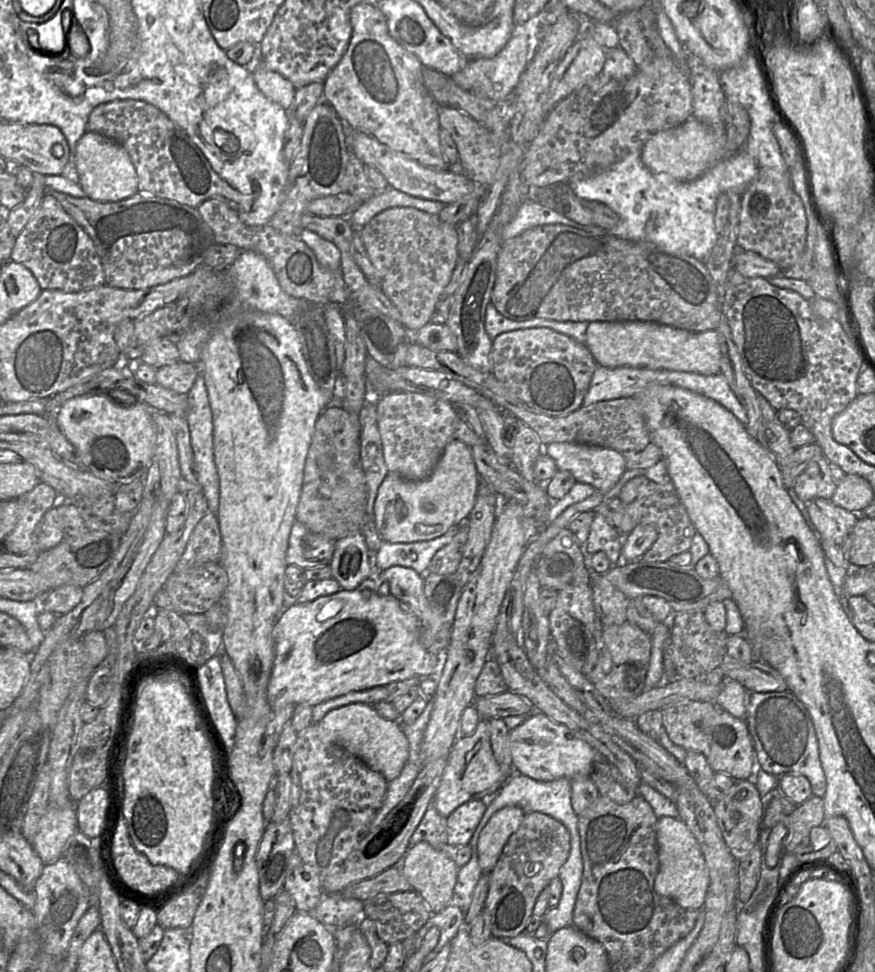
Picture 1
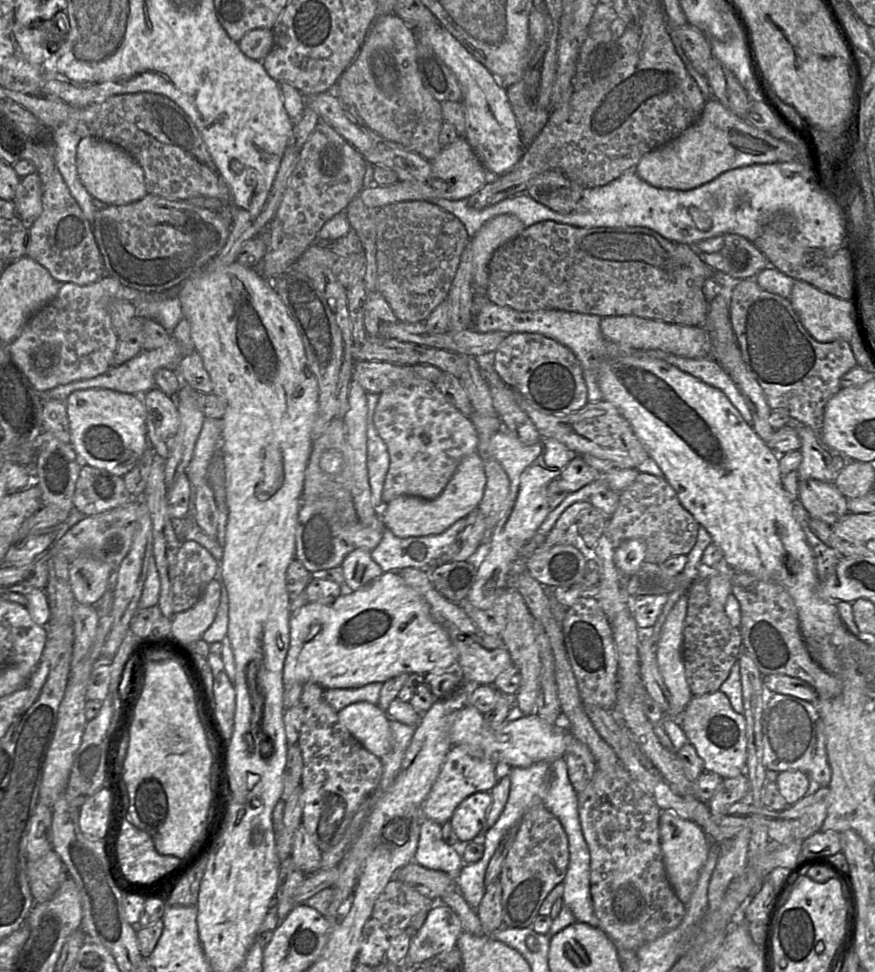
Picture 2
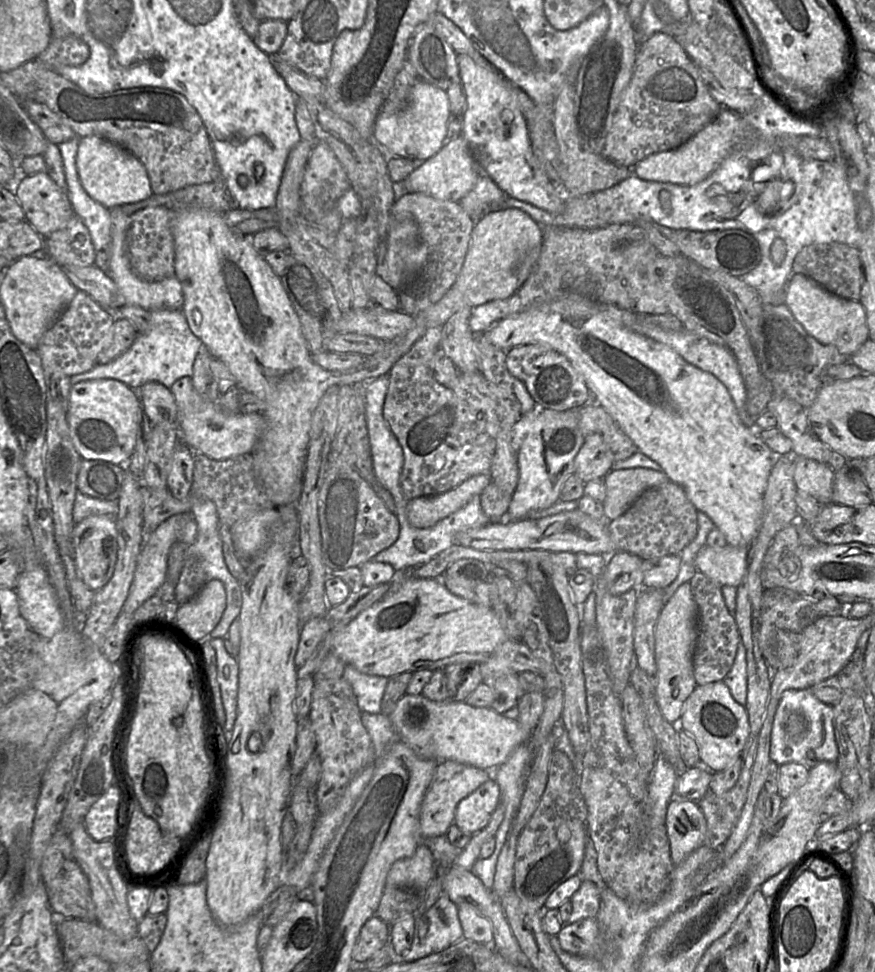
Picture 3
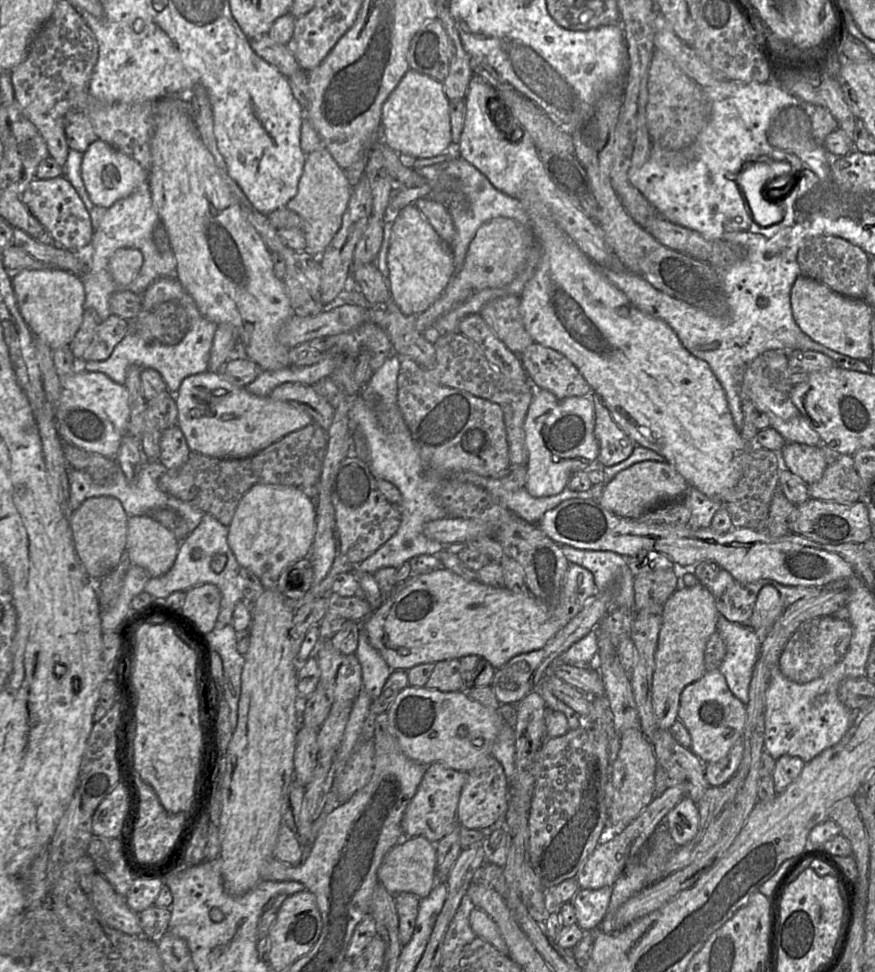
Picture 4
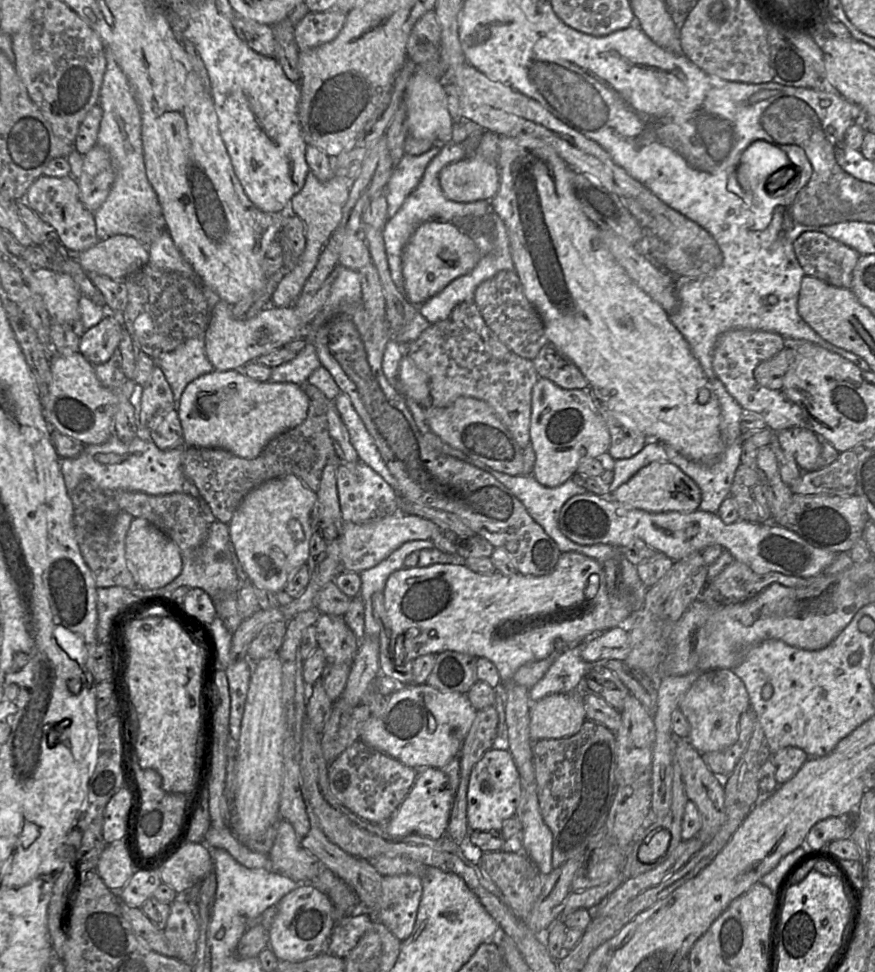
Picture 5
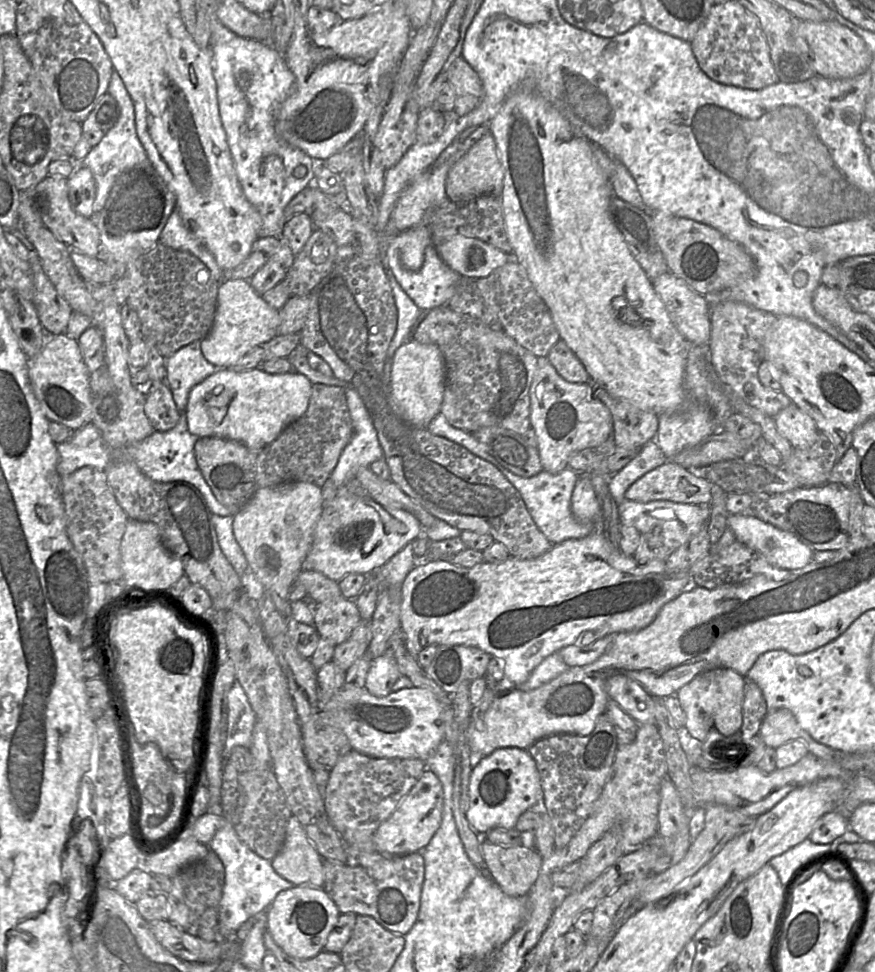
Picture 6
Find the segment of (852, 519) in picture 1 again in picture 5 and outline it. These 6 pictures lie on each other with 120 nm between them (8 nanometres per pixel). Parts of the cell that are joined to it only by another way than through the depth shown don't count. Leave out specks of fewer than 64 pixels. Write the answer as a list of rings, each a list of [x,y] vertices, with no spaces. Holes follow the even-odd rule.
[[[809,426],[791,427],[775,433],[781,449],[795,460],[801,471],[816,469],[821,439]]]

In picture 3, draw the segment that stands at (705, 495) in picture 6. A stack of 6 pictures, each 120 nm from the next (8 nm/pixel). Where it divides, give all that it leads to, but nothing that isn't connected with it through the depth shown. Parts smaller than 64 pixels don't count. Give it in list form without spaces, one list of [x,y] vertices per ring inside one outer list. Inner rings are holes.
[[[644,467],[611,470],[602,480],[606,488],[602,505],[609,520],[622,515],[646,489],[670,481],[663,471]]]

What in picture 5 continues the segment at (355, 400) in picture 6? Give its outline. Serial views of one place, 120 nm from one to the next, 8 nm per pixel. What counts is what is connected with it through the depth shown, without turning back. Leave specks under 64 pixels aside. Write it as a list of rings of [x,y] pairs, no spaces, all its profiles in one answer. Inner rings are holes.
[[[341,392],[334,402],[348,430],[350,441],[357,452],[359,460],[370,466],[397,492],[399,489],[398,482],[384,463],[373,438],[353,407],[349,396]]]

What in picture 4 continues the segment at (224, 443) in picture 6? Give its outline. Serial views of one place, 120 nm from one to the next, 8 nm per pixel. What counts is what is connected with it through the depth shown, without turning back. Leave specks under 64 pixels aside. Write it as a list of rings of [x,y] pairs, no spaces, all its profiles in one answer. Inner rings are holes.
[[[312,421],[247,458],[216,458],[190,451],[182,466],[168,469],[161,475],[158,486],[171,496],[211,514],[228,527],[243,495],[255,484],[293,486],[316,499],[326,446],[327,433]]]

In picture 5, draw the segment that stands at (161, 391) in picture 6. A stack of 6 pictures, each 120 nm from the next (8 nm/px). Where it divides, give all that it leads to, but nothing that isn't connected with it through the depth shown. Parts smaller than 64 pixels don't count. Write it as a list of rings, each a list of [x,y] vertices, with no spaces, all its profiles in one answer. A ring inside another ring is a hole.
[[[176,408],[158,412],[148,425],[152,442],[161,450],[185,445],[183,429]]]

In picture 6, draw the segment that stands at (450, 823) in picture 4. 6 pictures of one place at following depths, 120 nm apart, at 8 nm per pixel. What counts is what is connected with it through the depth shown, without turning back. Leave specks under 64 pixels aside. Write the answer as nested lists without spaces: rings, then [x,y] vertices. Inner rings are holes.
[[[425,768],[422,775],[392,814],[375,831],[372,839],[383,856],[399,857],[422,849],[440,827],[443,814],[443,788],[434,772]]]

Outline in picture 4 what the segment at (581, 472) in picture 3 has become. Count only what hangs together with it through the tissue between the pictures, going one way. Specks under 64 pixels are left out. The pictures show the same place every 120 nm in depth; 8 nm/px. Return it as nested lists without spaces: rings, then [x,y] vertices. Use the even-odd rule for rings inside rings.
[[[593,390],[594,435],[599,444],[597,464],[612,466],[627,459],[635,442],[614,422],[602,398]]]

